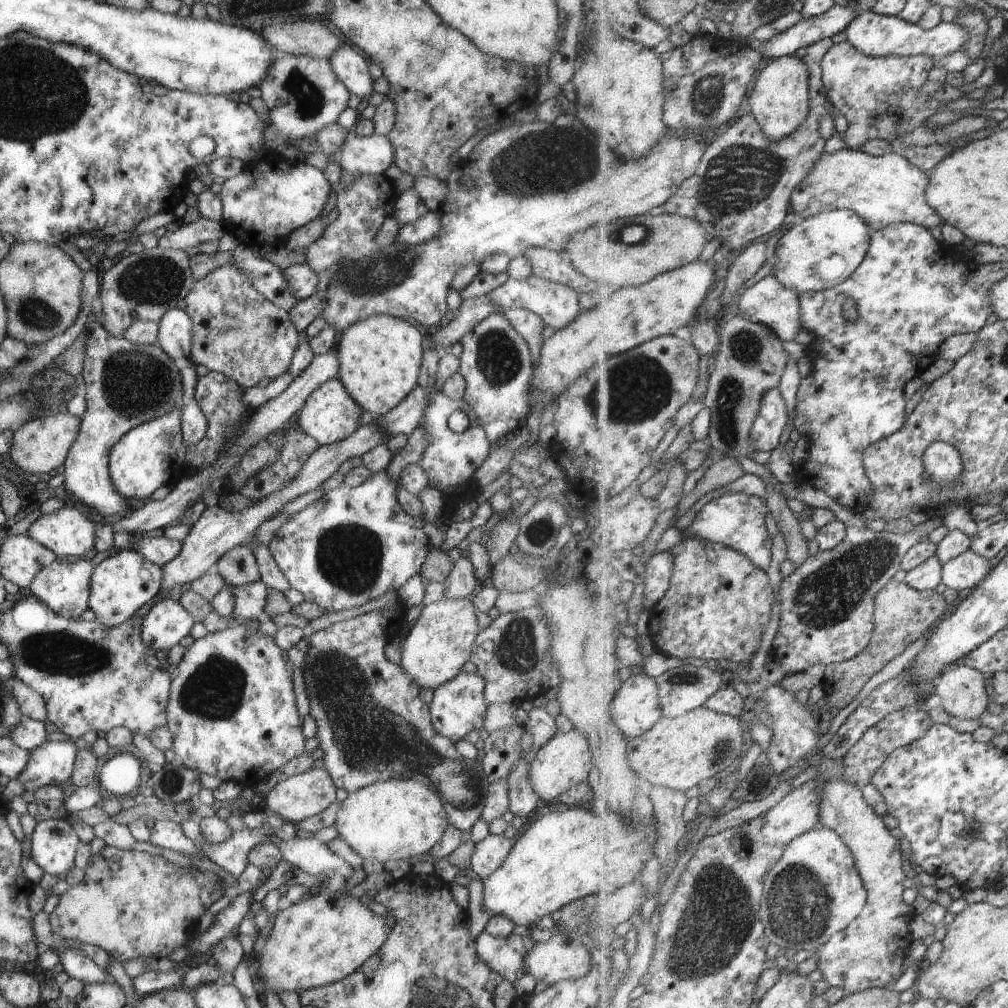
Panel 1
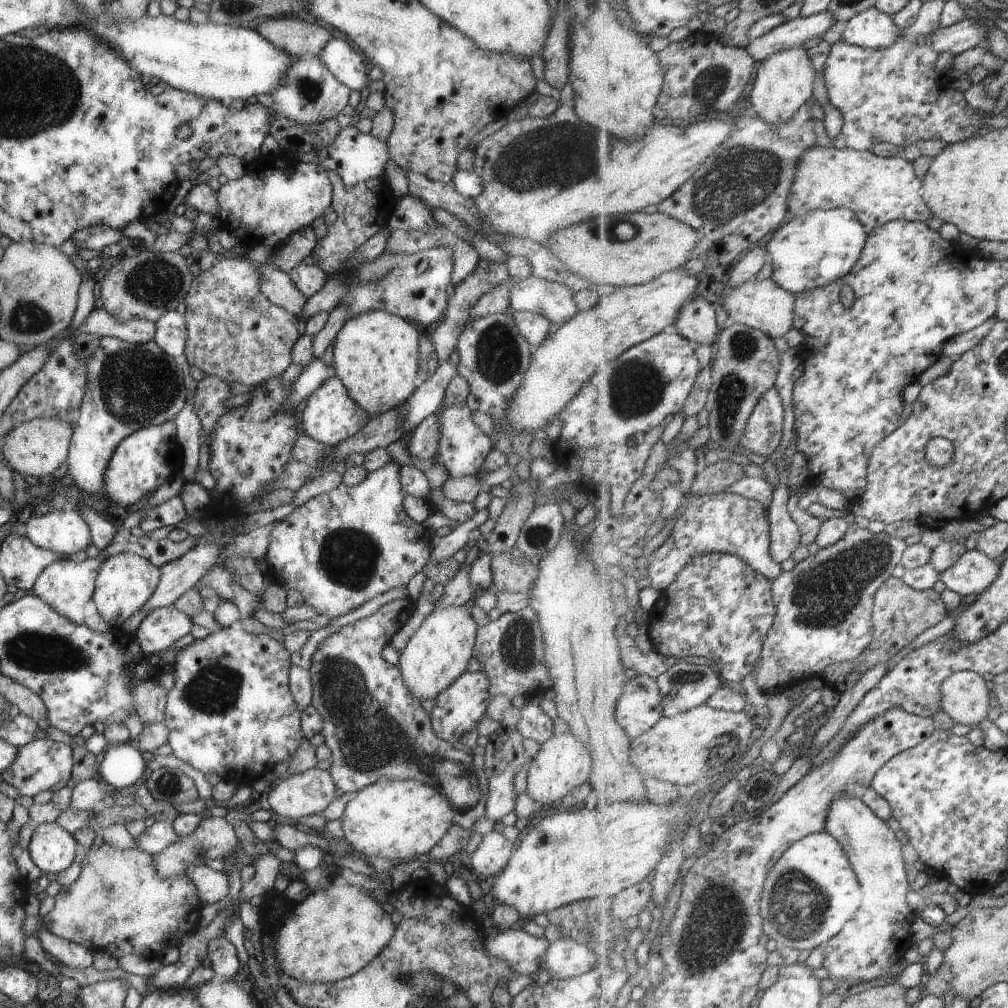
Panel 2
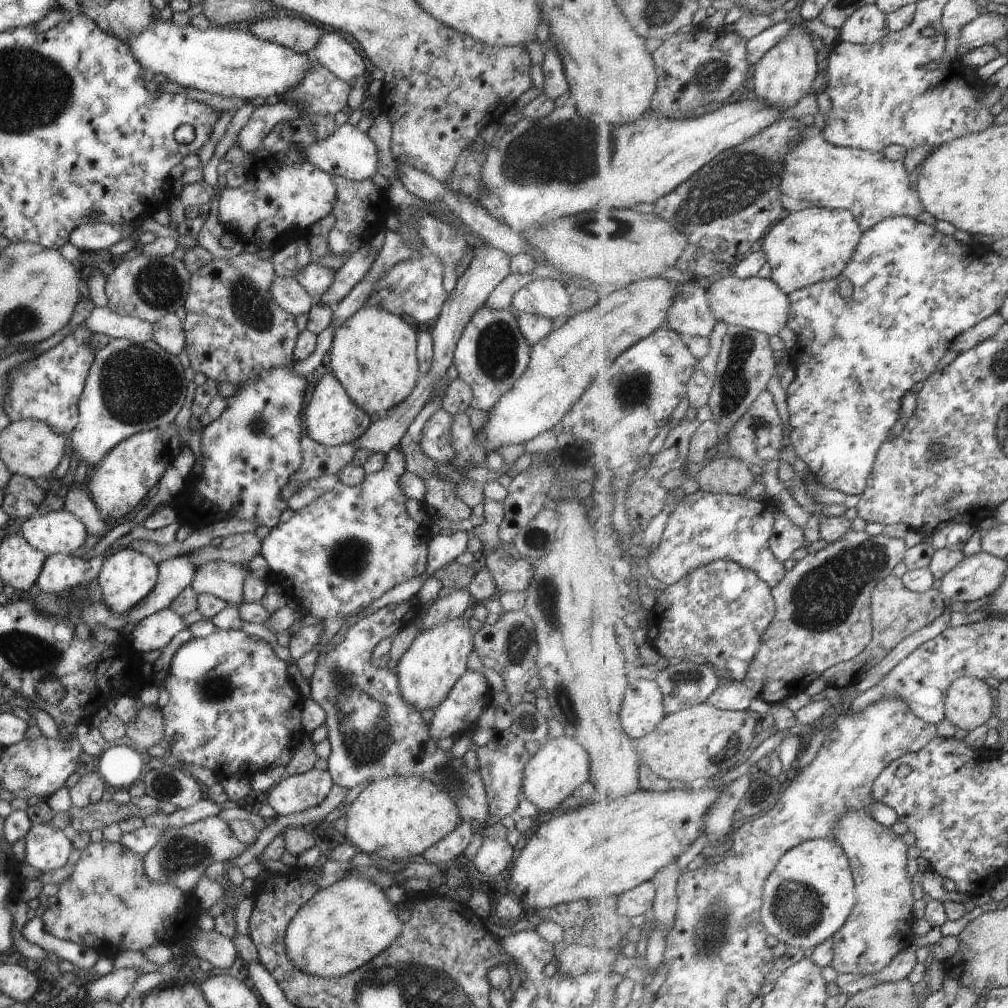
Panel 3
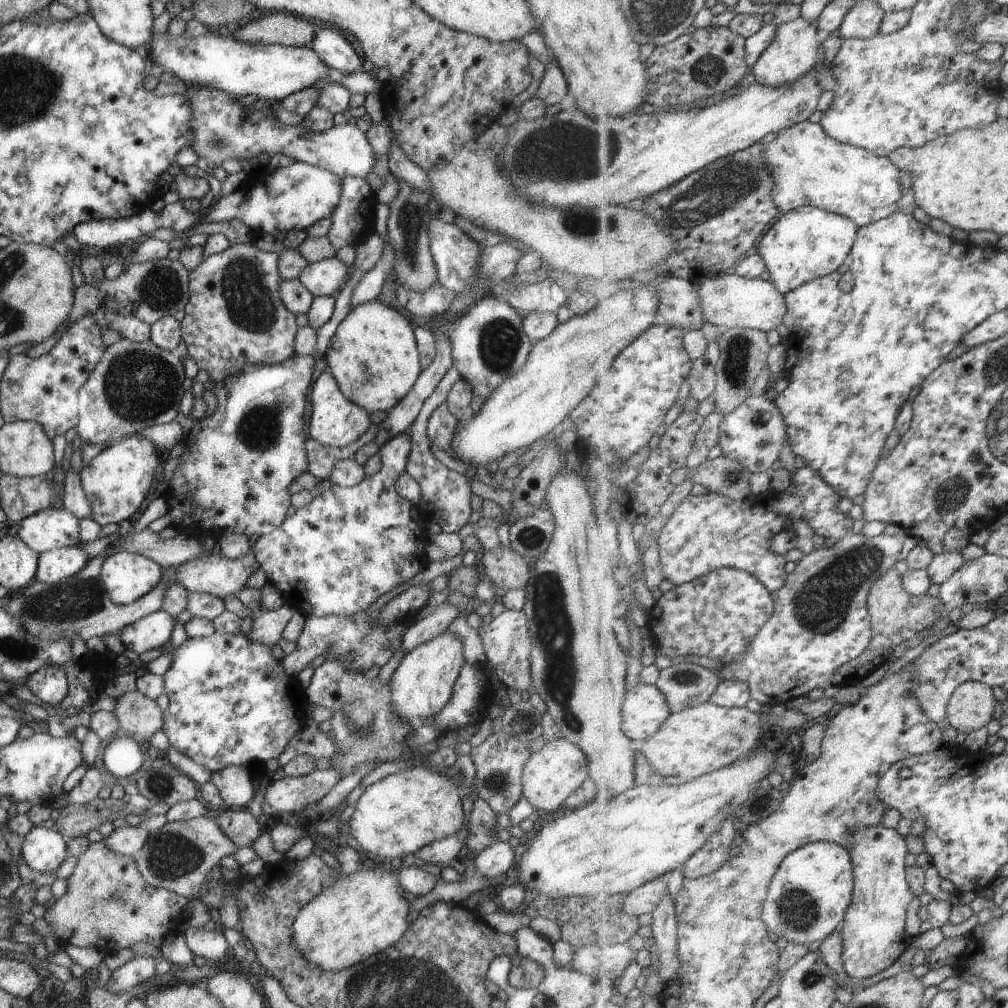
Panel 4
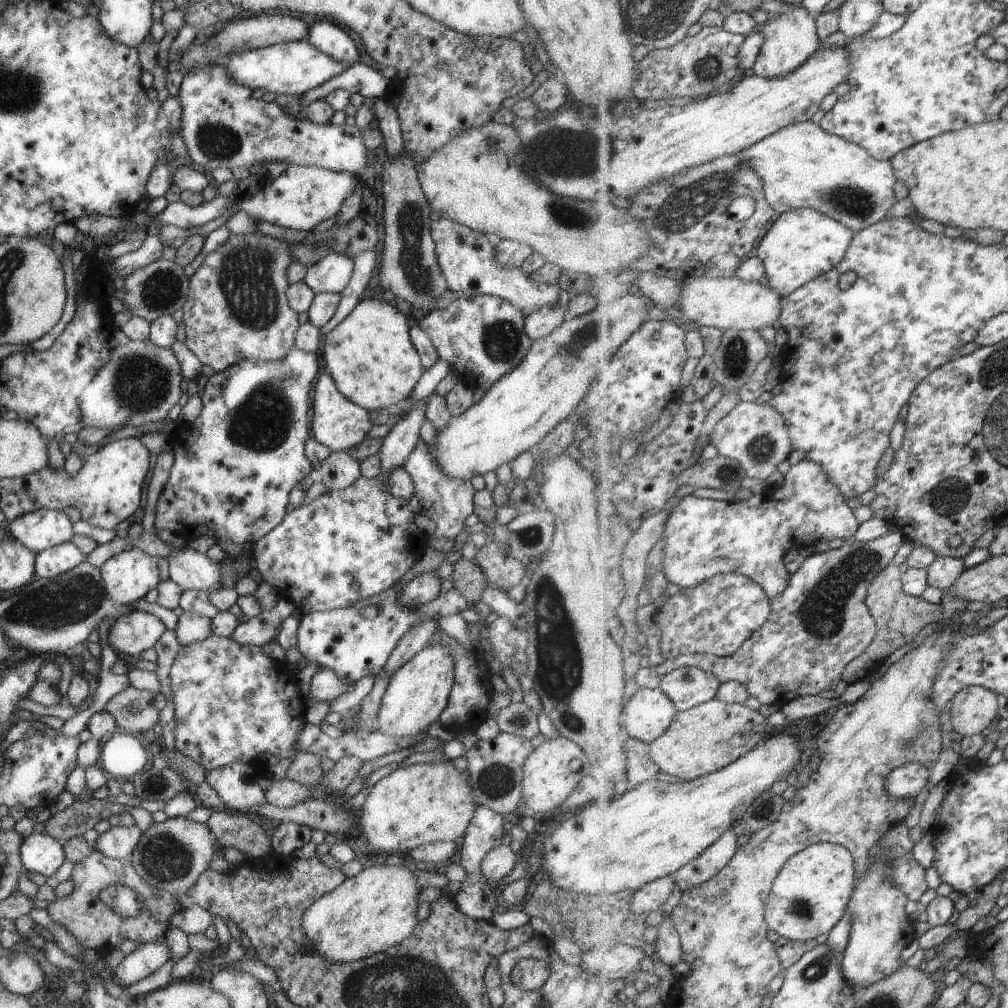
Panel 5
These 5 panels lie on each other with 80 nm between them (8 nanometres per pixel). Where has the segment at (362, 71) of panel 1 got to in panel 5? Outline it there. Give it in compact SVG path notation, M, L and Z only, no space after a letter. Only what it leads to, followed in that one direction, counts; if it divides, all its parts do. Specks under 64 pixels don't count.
M329 20L313 22L307 30L305 39L317 52L341 62L343 66L350 67L359 60L355 44L347 36L347 32Z

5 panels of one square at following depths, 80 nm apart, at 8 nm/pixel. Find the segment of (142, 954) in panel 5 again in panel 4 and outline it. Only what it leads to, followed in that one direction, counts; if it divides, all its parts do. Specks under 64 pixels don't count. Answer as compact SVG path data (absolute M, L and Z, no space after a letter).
M133 955L131 960L112 970L109 980L103 988L115 994L125 992L135 984L153 977L155 966L157 966L159 960L151 956Z

